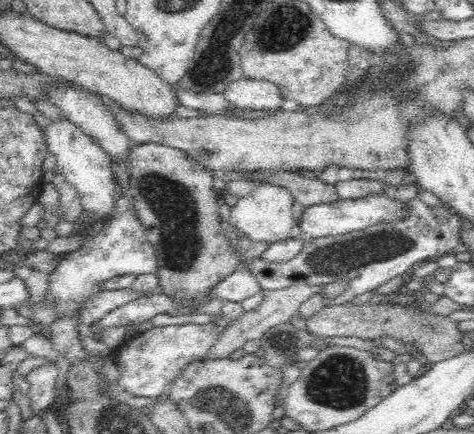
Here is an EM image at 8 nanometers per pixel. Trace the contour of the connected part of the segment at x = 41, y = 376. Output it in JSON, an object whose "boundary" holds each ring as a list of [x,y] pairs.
{"boundary":[[[54,361],[31,370],[25,379],[29,382],[30,408],[33,417],[41,417],[40,412],[51,408],[55,402],[54,384],[58,376],[58,366]]]}

